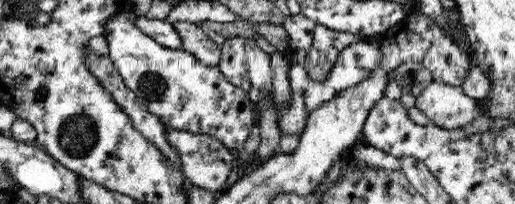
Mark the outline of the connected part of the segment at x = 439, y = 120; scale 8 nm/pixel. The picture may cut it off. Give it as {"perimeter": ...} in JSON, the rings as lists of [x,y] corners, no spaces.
{"perimeter":[[[433,80],[415,99],[417,109],[445,129],[471,125],[479,116],[479,101],[464,95],[461,86]]]}

